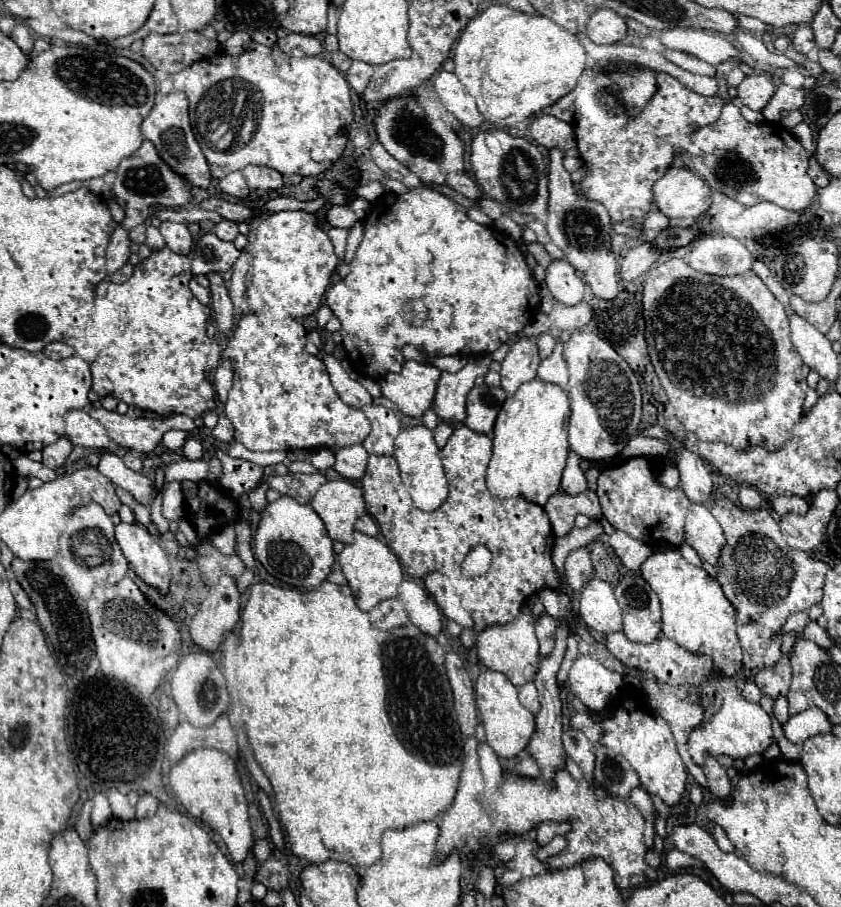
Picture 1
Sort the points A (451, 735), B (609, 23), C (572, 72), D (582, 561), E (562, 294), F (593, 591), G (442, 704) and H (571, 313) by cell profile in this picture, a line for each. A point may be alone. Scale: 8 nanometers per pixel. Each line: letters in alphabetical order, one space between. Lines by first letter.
A G
B
C
D
E
F
H

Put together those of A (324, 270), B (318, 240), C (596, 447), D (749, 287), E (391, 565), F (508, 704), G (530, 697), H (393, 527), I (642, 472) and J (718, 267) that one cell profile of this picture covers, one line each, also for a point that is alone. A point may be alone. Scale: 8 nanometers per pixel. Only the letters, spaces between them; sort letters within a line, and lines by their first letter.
A B
C
D
E
F
G
H
I
J

